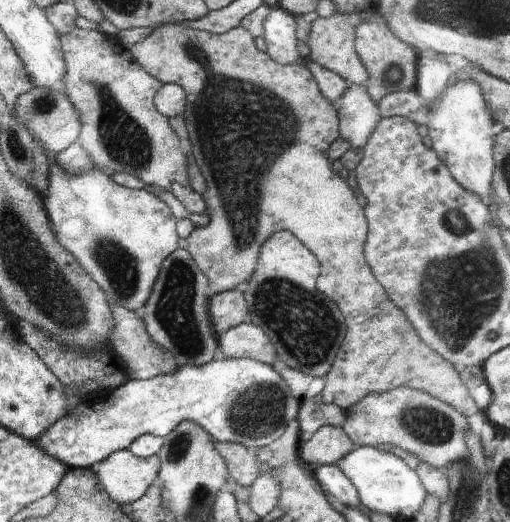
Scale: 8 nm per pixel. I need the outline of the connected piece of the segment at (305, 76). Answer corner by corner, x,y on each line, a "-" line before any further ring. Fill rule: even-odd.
170,23
152,29
144,40
129,48
150,76
157,77
164,84
179,84
186,94
185,125
192,154
206,181
202,196
207,206
204,214
209,216
208,224
195,227
186,242
189,253
209,280
214,296
244,288
257,267
263,242
278,230
290,230
314,248
314,256
322,260
322,276
318,276
318,284
322,284
322,292
334,296
334,300
342,304
342,312
346,312
346,340
342,342
342,352
338,352
333,360
332,370
325,376
325,387
321,391
323,403
335,404
346,412
370,393
410,386
438,396
438,400
458,408
457,411
465,417
476,414
479,408
460,371
418,338
404,312
390,302
364,260
362,248
368,236
364,208
358,204
346,180
332,170
332,164
326,158
328,148
341,136
340,114
322,94
308,67
296,63
282,65
272,60
268,53
257,49
252,33
240,26
225,33
211,33
-
208,84
210,108
200,108
198,114
196,108

